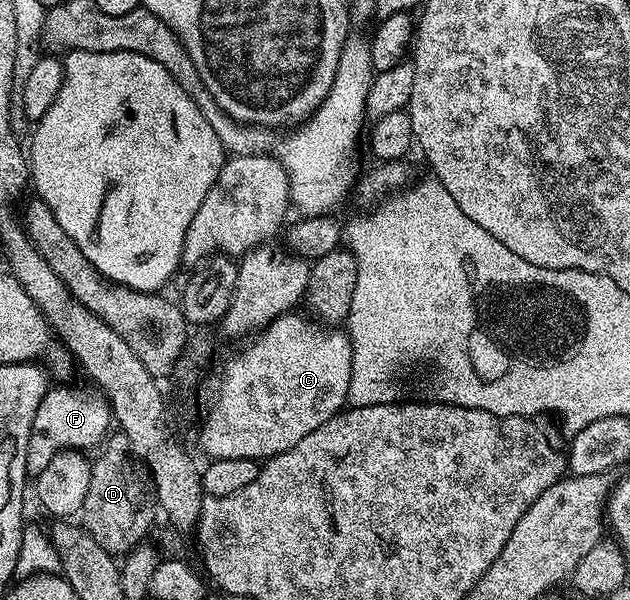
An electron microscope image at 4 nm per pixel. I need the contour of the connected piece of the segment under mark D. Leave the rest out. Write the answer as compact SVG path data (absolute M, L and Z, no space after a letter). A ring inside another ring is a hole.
M115 430L98 453L98 456L93 456L90 464L91 480L88 481L88 493L84 496L80 523L109 555L118 557L137 548L138 539L149 533L150 526L154 523L156 507L147 488L146 491L142 488L142 483L134 472L135 460L125 431Z

